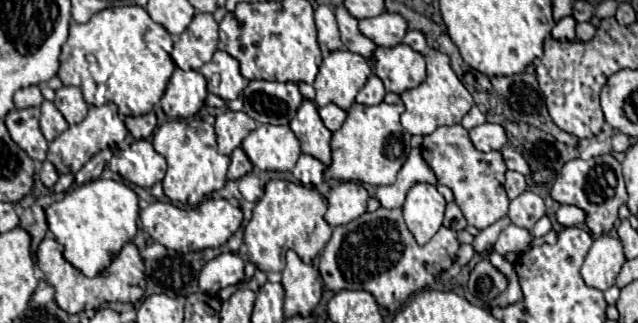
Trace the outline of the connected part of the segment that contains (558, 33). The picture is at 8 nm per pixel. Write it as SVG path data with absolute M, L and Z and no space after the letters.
M572 16L568 18L562 18L554 30L552 30L551 35L556 38L556 40L574 40L576 34L574 34L574 26L576 26L576 20Z

